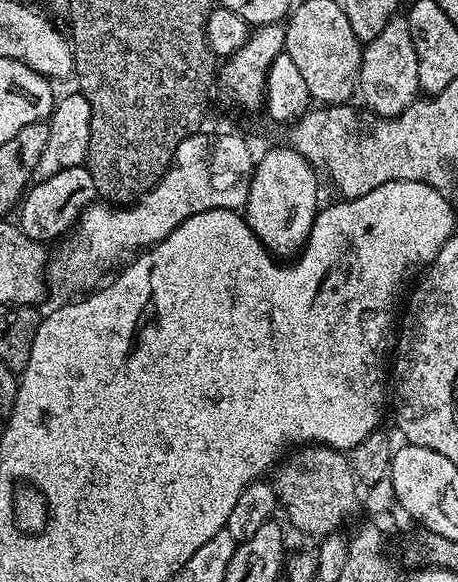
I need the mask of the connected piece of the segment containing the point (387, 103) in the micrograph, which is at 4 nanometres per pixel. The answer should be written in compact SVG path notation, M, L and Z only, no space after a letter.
M395 16L387 20L387 28L375 36L375 40L364 43L361 52L359 75L359 98L366 107L380 118L394 118L403 113L411 103L418 101L419 60L415 56L415 44L411 40L408 17Z

